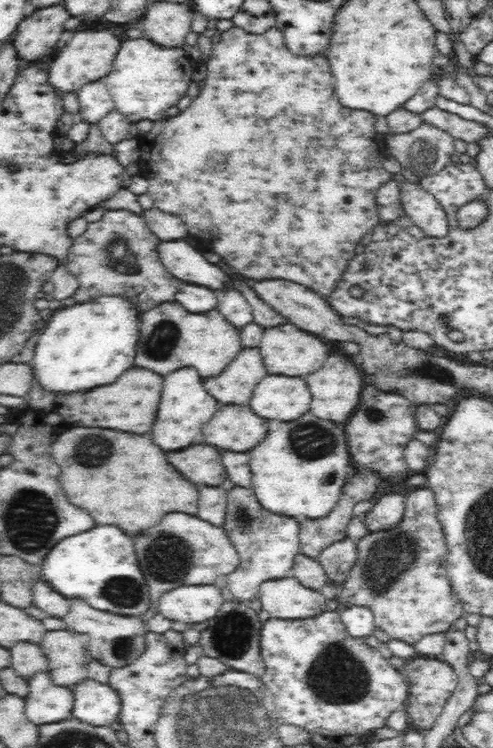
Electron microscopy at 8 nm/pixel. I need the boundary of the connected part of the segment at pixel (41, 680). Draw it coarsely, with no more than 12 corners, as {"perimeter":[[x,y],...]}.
{"perimeter":[[47,672],[27,683],[25,715],[33,725],[72,718],[70,688]]}

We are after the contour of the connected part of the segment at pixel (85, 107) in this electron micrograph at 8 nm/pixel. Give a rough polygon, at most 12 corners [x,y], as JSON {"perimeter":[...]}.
{"perimeter":[[104,80],[78,91],[82,117],[97,124],[116,109]]}

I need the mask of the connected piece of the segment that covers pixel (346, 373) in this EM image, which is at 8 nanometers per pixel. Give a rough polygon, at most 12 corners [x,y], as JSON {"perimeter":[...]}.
{"perimeter":[[336,363],[303,378],[309,413],[346,422],[361,400],[356,365]]}

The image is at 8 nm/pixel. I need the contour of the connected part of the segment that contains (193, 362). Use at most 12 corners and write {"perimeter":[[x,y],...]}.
{"perimeter":[[217,309],[138,314],[132,366],[222,374],[242,350]]}

